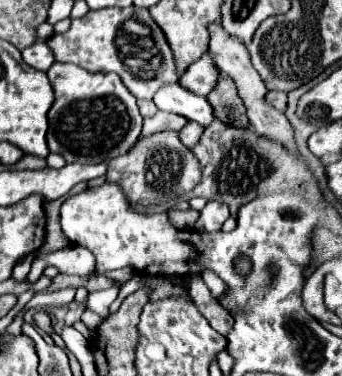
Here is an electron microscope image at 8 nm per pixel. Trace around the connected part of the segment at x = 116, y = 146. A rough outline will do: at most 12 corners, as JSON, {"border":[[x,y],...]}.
{"border":[[54,62],[48,148],[98,164],[140,136],[114,72]]}

